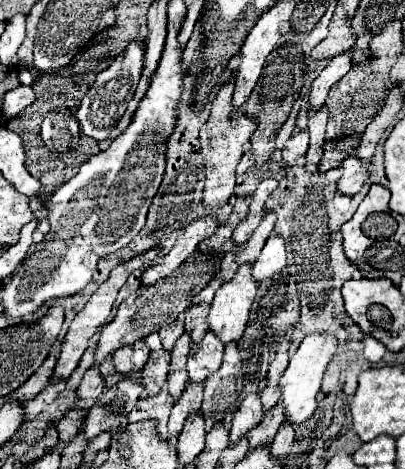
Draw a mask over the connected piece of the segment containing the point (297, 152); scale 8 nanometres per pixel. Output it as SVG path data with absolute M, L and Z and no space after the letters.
M307 130L291 136L291 138L285 142L283 150L281 150L283 160L285 160L287 164L295 164L299 158L305 156L307 146L309 146L309 132L307 132Z

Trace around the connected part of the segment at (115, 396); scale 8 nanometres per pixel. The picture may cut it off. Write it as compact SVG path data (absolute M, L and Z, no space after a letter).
M129 378L119 380L115 386L107 388L101 398L87 412L83 434L87 440L93 440L101 432L109 432L121 426L121 418L127 418L141 394L141 384L131 382Z

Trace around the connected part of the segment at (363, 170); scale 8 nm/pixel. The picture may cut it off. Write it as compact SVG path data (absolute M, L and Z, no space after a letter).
M349 156L349 158L343 162L341 172L343 172L343 174L341 174L339 182L337 182L337 192L343 194L343 196L355 196L355 194L361 190L363 182L367 180L367 174L369 174L367 164L357 162L355 156Z

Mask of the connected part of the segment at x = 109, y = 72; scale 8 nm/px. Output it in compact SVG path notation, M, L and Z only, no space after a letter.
M133 42L131 46L125 48L123 54L119 54L115 58L115 62L103 70L95 84L91 86L91 90L87 92L87 96L83 98L75 118L79 120L81 124L81 130L85 136L91 136L95 140L107 140L109 138L109 132L113 130L113 126L117 124L117 120L123 116L125 108L127 108L127 102L133 98L135 94L135 88L137 88L137 82L141 78L141 66L143 66L143 42Z

